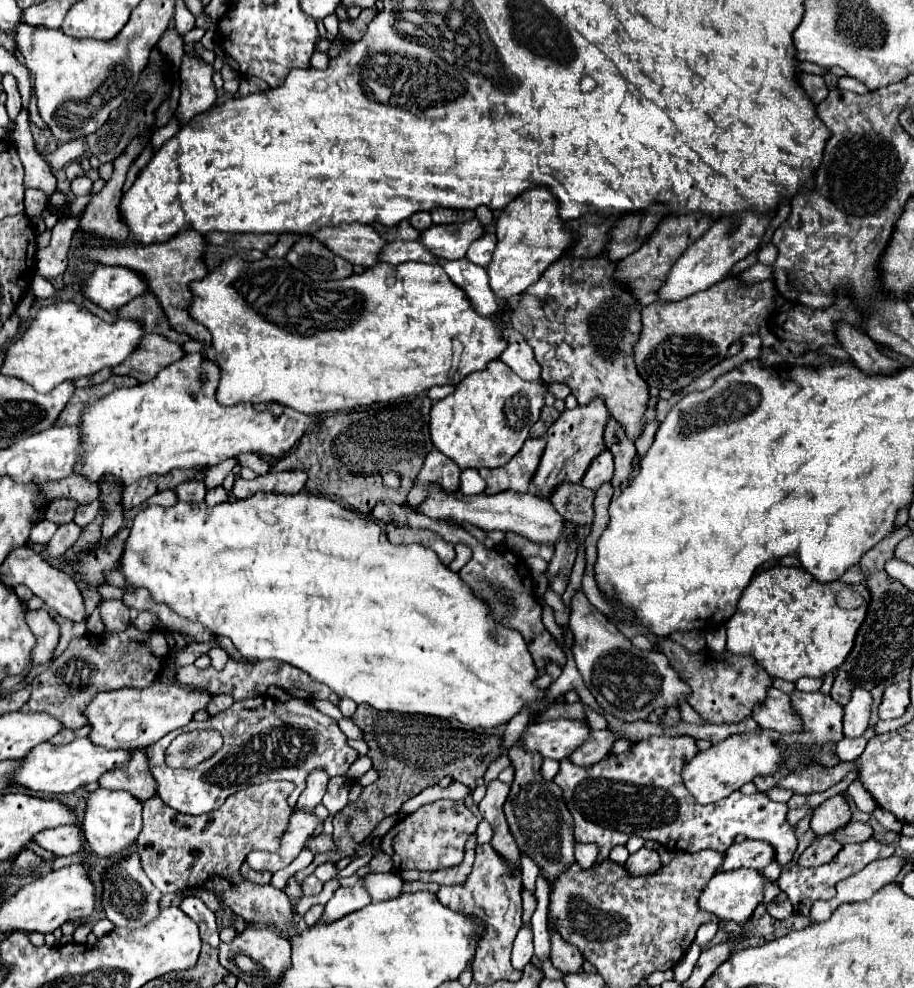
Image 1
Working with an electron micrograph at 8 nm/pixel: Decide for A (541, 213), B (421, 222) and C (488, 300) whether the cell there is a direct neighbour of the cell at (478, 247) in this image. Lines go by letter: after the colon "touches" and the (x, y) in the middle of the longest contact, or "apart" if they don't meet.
A: touches (493, 249)
B: apart
C: touches (474, 263)

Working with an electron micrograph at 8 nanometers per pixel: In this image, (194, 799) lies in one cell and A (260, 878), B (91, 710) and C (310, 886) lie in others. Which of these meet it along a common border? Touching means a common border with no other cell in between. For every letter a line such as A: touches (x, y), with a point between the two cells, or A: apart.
A: apart
B: touches (156, 741)
C: apart

